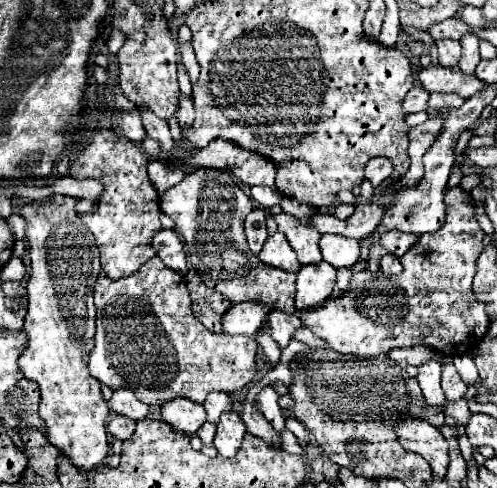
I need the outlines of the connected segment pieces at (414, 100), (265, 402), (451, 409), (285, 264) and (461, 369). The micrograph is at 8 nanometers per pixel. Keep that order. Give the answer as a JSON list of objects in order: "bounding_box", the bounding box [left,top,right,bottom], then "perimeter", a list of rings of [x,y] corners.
[{"bounding_box":[402,86,428,114],"perimeter":[[[414,86],[406,94],[406,98],[402,102],[402,108],[404,108],[406,114],[408,112],[422,112],[422,110],[426,110],[426,100],[428,100],[428,92],[424,88],[420,88],[420,86]]]},{"bounding_box":[258,384,286,432],"perimeter":[[[268,384],[262,388],[262,392],[258,394],[258,404],[262,408],[262,414],[266,416],[266,420],[272,424],[272,428],[276,432],[282,432],[286,428],[286,422],[280,414],[280,406],[278,406],[278,400],[280,400],[280,394],[276,392],[274,384]]]},{"bounding_box":[444,399,472,427],"perimeter":[[[460,399],[454,402],[447,402],[444,405],[444,412],[446,416],[453,417],[456,421],[466,427],[472,413],[468,409],[465,399]]]},{"bounding_box":[258,232,300,272],"perimeter":[[[276,232],[274,236],[268,236],[268,240],[264,242],[262,252],[258,254],[258,258],[264,264],[270,264],[274,268],[286,270],[286,272],[298,272],[300,270],[300,262],[296,253],[288,243],[286,236],[282,236],[282,232]]]},{"bounding_box":[452,354,480,384],"perimeter":[[[464,354],[464,356],[454,356],[454,362],[452,362],[452,364],[456,366],[458,374],[462,376],[462,380],[464,380],[466,384],[474,384],[474,382],[480,380],[478,370],[476,370],[476,366],[474,366],[474,362],[472,362],[472,358],[470,358],[468,354]]]}]

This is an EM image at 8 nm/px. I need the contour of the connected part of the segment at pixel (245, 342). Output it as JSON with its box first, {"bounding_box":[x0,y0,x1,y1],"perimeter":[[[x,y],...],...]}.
{"bounding_box":[88,256,258,406],"perimeter":[[[158,256],[150,258],[138,272],[128,278],[112,280],[100,274],[94,286],[94,304],[98,314],[94,348],[88,358],[90,374],[110,388],[130,388],[138,400],[148,406],[162,406],[174,398],[202,402],[212,390],[234,392],[244,388],[256,374],[258,344],[254,336],[226,336],[202,328],[202,324],[198,324],[198,320],[192,316],[184,276],[164,266]]]}

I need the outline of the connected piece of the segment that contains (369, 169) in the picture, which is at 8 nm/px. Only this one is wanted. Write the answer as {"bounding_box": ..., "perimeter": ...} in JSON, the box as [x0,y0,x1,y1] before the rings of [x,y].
{"bounding_box":[366,158,392,188],"perimeter":[[[374,158],[366,164],[366,180],[370,180],[374,188],[380,186],[390,174],[392,174],[392,164],[386,158]]]}

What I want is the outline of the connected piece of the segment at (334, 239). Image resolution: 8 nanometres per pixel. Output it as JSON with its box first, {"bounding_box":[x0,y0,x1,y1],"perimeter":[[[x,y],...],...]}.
{"bounding_box":[320,236,360,268],"perimeter":[[[322,236],[320,250],[322,250],[322,258],[334,268],[352,266],[358,262],[360,256],[358,240],[350,240],[346,236]]]}

